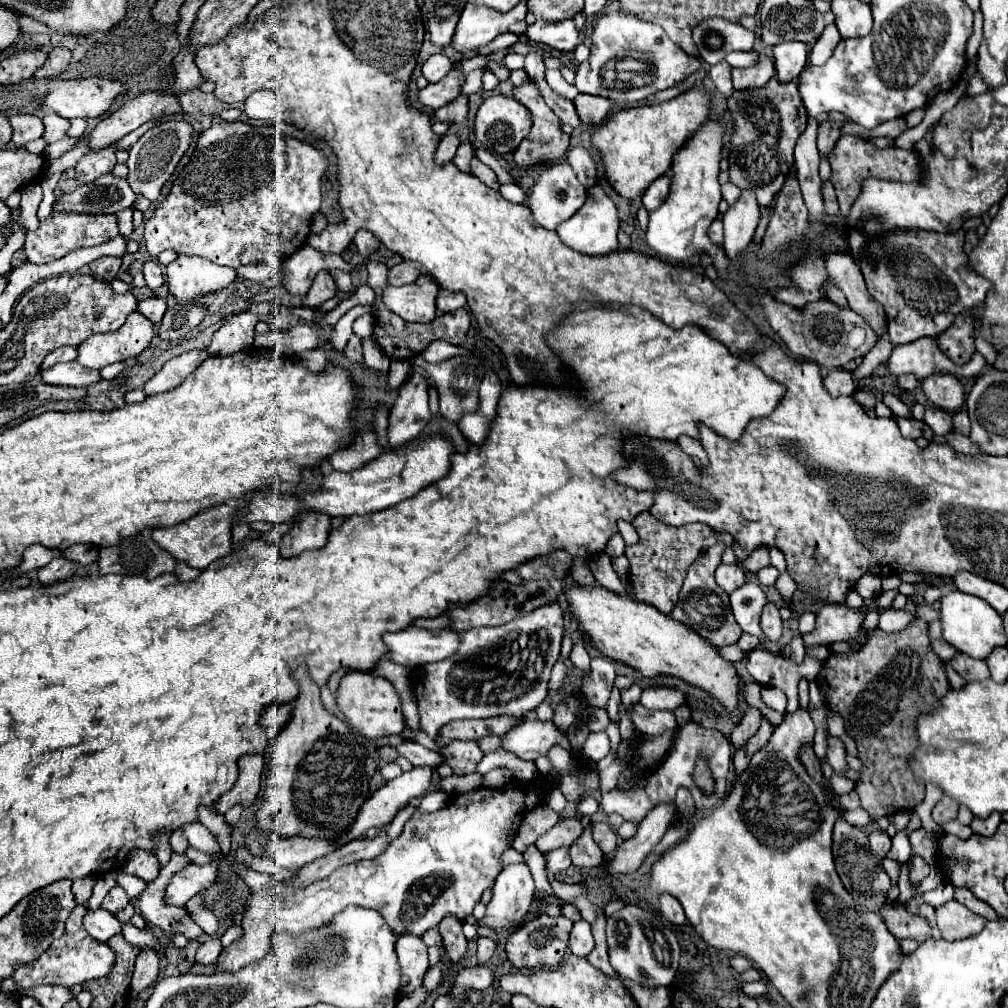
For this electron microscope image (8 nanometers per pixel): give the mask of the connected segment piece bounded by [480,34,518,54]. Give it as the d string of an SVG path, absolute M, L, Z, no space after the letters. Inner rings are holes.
M502 34L494 42L486 44L484 48L480 48L480 54L492 54L492 52L498 52L498 50L506 50L506 48L514 46L516 42L518 42L516 34Z

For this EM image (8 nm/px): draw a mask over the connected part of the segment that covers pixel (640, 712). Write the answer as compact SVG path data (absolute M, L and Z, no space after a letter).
M640 702L628 708L628 718L634 724L634 730L646 736L660 736L666 730L676 730L676 718L670 710L648 710Z

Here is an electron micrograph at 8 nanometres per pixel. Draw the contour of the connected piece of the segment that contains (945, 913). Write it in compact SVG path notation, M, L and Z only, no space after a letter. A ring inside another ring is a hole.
M950 900L936 910L936 924L946 940L964 940L976 936L982 932L986 922L988 920L984 916L970 912L956 900Z

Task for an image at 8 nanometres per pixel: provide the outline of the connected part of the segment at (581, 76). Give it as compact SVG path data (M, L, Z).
M614 10L598 18L592 32L590 58L578 66L574 86L582 94L610 98L620 106L638 106L646 96L672 88L700 66L702 62L678 48L662 32L662 26Z

